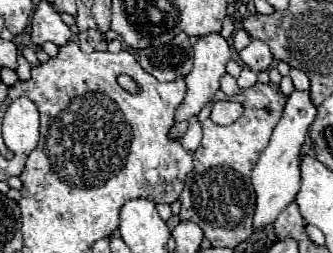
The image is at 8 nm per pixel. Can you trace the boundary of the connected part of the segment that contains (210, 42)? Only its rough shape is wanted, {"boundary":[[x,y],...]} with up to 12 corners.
{"boundary":[[220,34],[194,44],[186,96],[170,140],[186,134],[192,116],[212,100],[226,74],[230,46]]}

